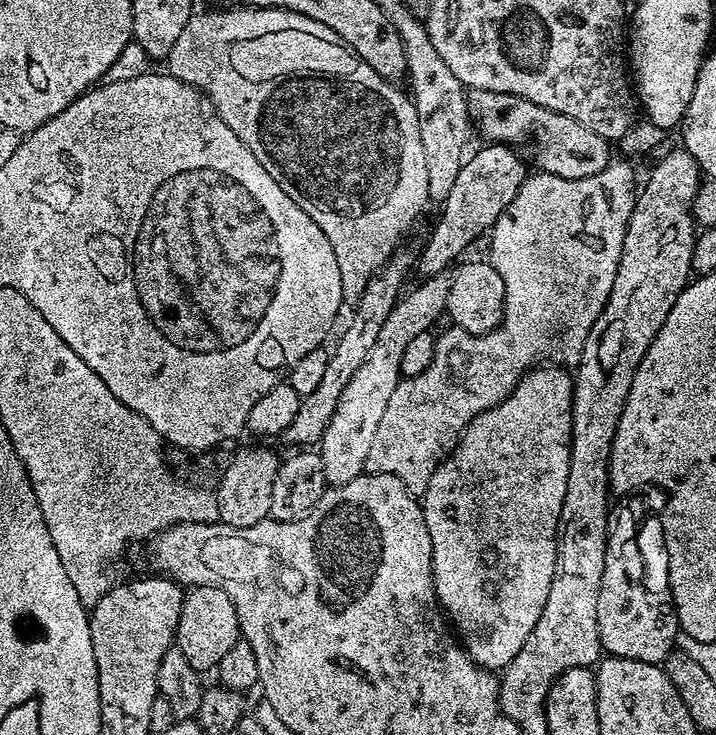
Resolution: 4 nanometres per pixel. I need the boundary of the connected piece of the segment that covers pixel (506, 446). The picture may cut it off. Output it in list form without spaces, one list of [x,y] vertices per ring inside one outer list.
[[[536,366],[525,372],[505,400],[498,401],[495,406],[488,408],[482,414],[478,414],[468,423],[464,435],[461,436],[455,448],[441,460],[440,465],[434,470],[422,497],[426,530],[430,532],[432,581],[436,591],[436,599],[440,601],[440,607],[445,617],[450,621],[451,627],[458,633],[459,643],[469,658],[478,666],[489,670],[507,668],[509,662],[518,654],[518,650],[522,650],[522,646],[526,646],[526,638],[530,638],[530,630],[534,630],[538,618],[542,618],[542,606],[546,606],[546,598],[550,595],[550,582],[554,582],[560,515],[562,514],[562,502],[566,498],[566,482],[570,478],[574,376],[571,371],[560,366],[555,366],[556,368],[540,367],[544,366]]]

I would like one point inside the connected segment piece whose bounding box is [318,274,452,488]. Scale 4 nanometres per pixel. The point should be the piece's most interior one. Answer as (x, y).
(348, 436)

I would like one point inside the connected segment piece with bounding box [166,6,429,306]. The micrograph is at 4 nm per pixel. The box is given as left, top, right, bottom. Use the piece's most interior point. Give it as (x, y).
(344, 143)

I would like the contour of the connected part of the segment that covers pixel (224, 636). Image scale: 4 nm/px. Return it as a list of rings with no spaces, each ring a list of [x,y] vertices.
[[[192,586],[185,591],[174,644],[182,650],[182,654],[186,654],[186,662],[190,662],[196,672],[211,673],[218,662],[222,662],[222,657],[229,650],[234,650],[241,638],[238,614],[226,590],[214,586]]]

